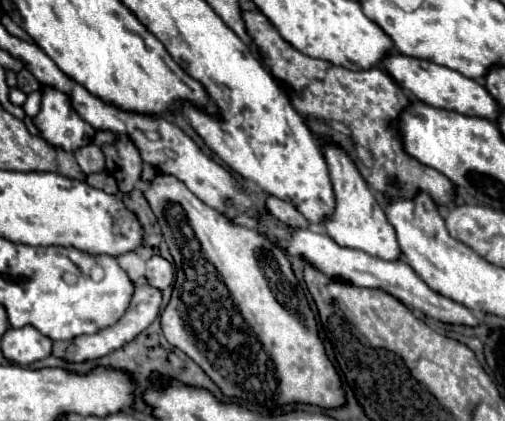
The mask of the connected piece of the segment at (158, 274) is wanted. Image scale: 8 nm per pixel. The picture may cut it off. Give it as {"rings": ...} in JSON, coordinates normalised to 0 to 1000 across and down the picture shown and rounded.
{"rings":[[[321,610],[293,615],[293,625],[289,625],[289,663],[293,663],[297,682],[305,682],[313,691],[325,691],[345,667],[341,629]]]}

